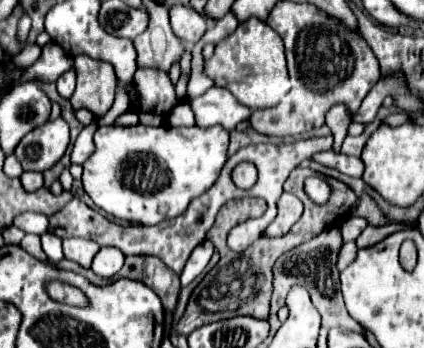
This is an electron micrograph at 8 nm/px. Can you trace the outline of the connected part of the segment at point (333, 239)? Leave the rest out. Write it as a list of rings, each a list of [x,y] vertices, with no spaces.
[[[330,226],[326,228],[322,234],[314,236],[310,242],[304,242],[302,246],[296,246],[294,250],[282,254],[282,258],[278,258],[278,262],[272,268],[274,274],[274,282],[272,282],[272,300],[270,300],[270,322],[272,322],[272,332],[278,330],[278,322],[276,322],[276,312],[278,308],[284,306],[284,296],[290,288],[290,284],[302,284],[308,288],[312,302],[316,306],[316,310],[320,312],[322,318],[326,318],[326,322],[338,322],[338,326],[346,328],[346,330],[354,330],[360,332],[362,328],[358,326],[358,322],[354,322],[350,318],[350,314],[344,308],[344,300],[342,300],[342,292],[340,292],[340,280],[338,280],[338,270],[334,268],[336,262],[336,254],[342,246],[342,238],[340,238],[340,228],[338,226]]]

